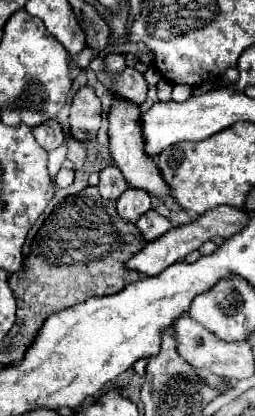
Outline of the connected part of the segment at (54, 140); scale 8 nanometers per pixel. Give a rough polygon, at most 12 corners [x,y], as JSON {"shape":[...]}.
{"shape":[[54,118],[34,128],[36,142],[46,152],[64,142]]}

